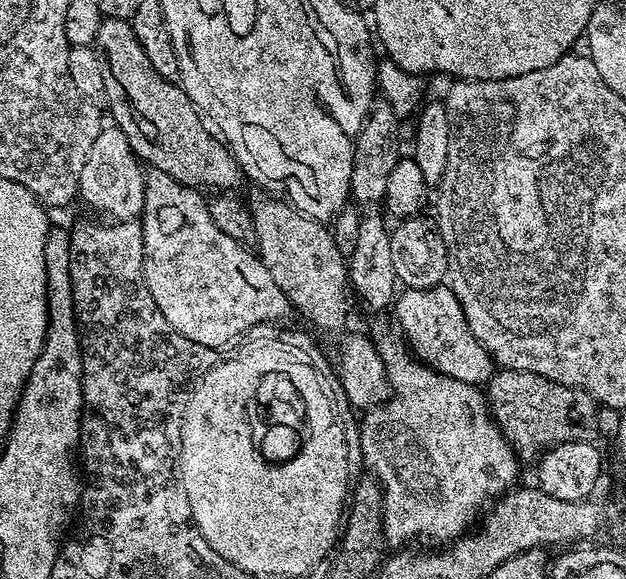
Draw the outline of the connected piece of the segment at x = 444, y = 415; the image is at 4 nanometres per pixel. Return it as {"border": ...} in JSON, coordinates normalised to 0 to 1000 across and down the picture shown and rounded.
{"border":[[[607,580],[597,587],[617,636],[623,682],[612,698],[577,717],[581,720],[575,725],[575,788],[588,807],[583,810],[601,824],[613,848],[615,934],[621,941],[645,943],[650,933],[673,926],[709,943],[746,921],[754,903],[762,903],[773,869],[772,877],[826,834],[824,820],[834,801],[788,724],[775,679],[762,665],[708,649],[685,636],[663,620],[650,592],[633,580]]]}

